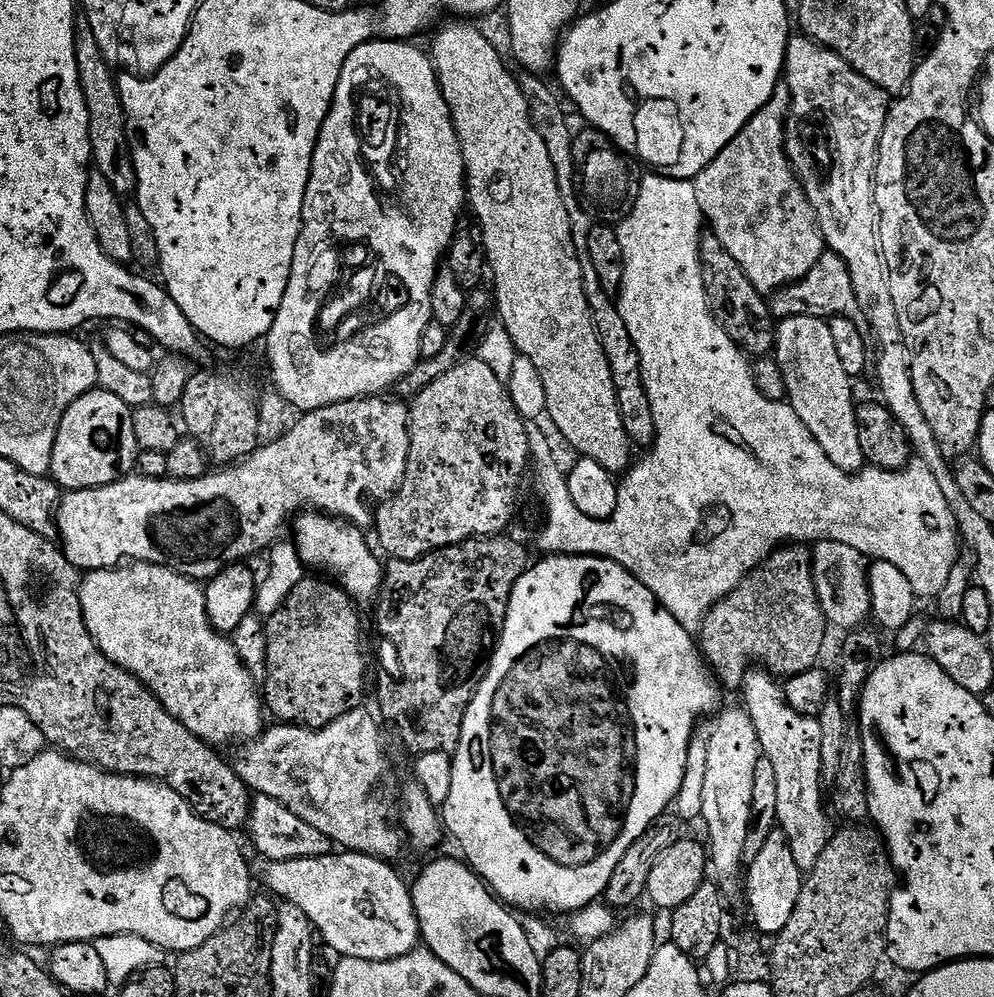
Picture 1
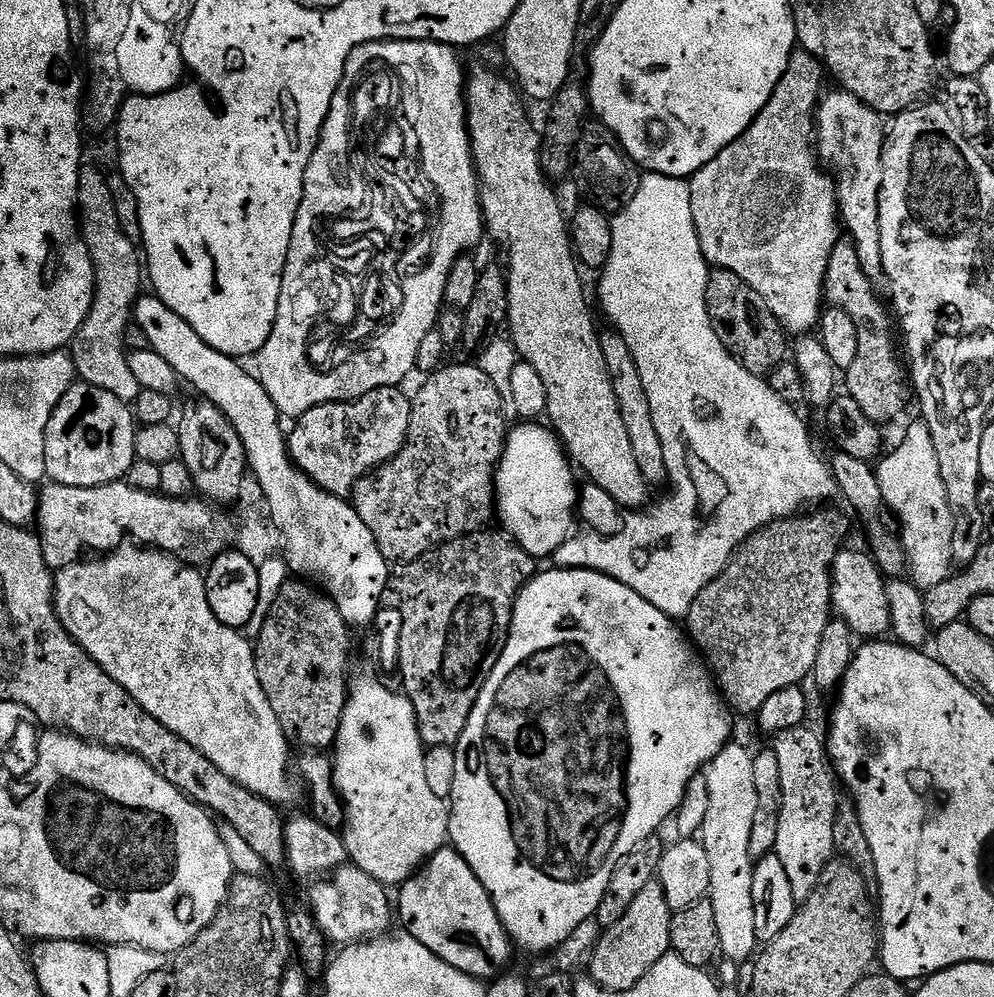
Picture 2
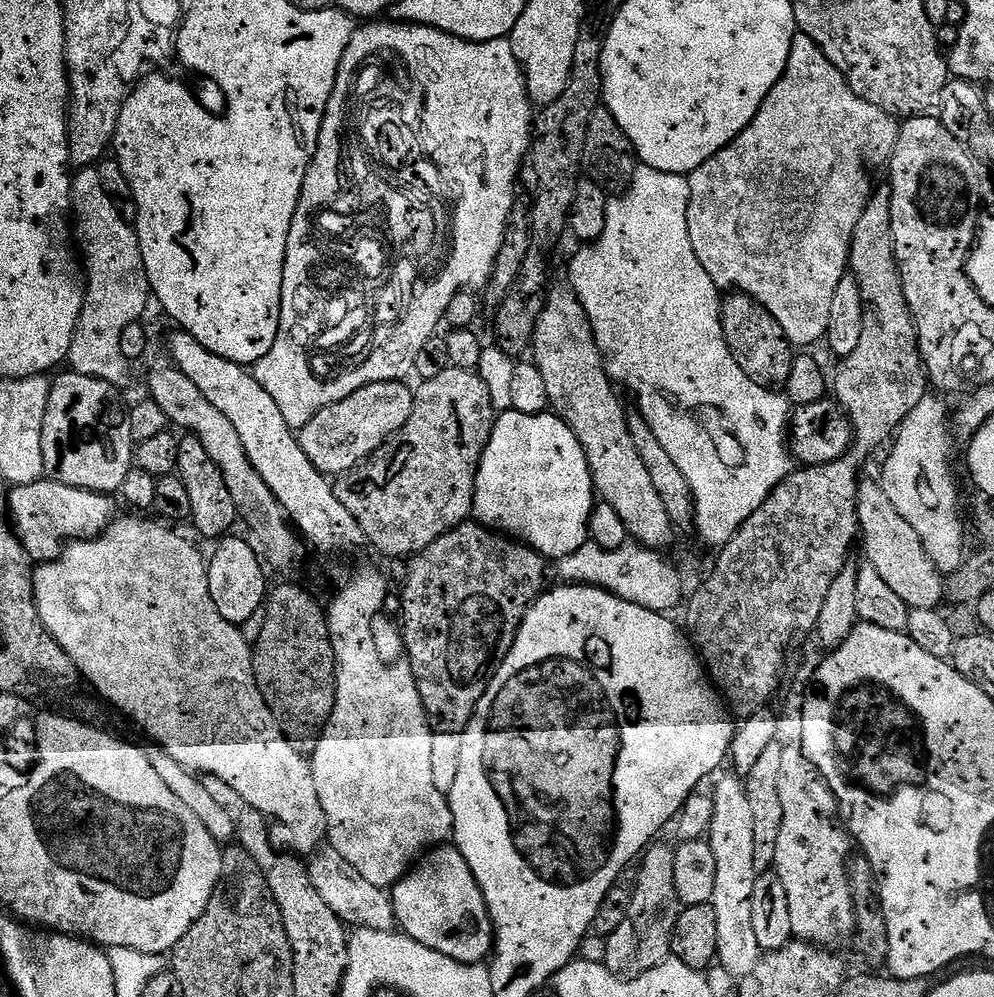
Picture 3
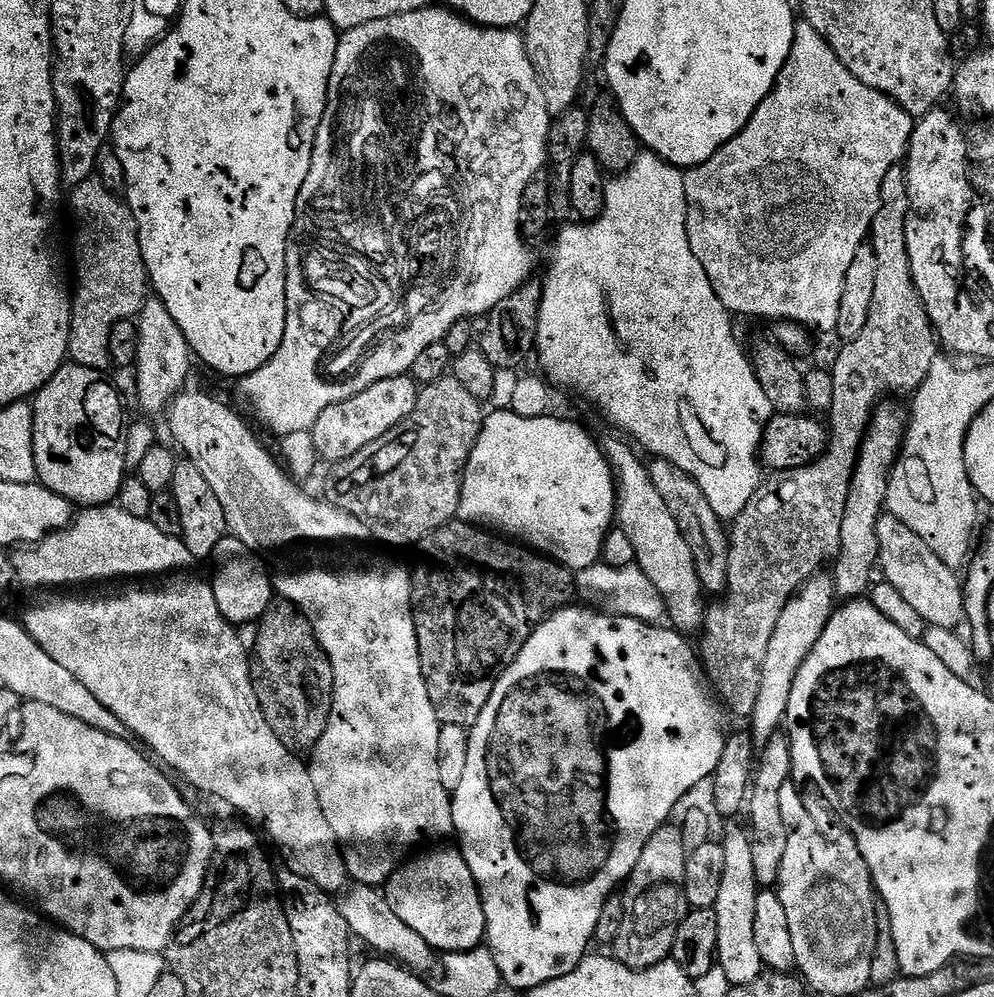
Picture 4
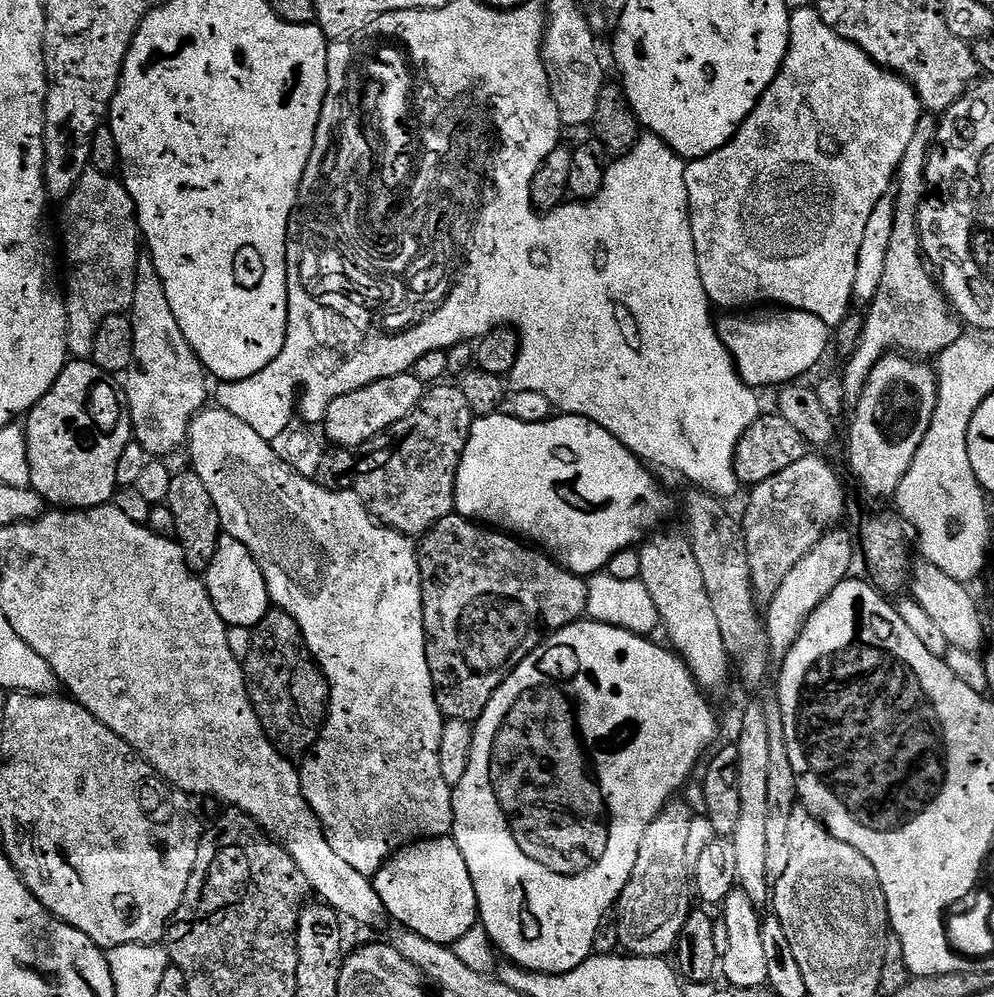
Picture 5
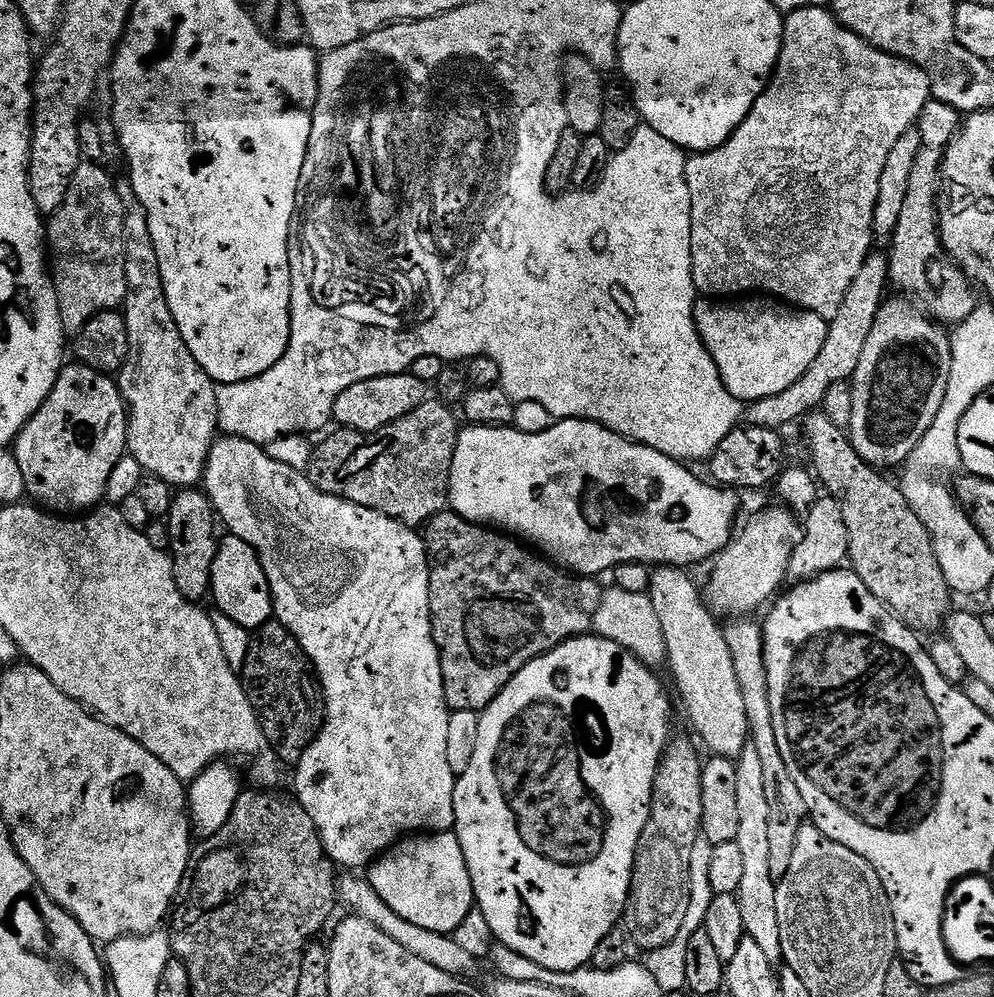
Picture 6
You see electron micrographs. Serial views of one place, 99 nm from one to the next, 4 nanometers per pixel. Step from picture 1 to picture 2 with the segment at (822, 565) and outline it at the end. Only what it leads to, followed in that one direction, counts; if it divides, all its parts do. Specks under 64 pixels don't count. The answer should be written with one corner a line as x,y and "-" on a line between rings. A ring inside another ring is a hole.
842,550
832,563
832,607
835,615
846,622
853,634
860,638
884,638
889,635
892,622
890,602
887,600
886,577
867,551

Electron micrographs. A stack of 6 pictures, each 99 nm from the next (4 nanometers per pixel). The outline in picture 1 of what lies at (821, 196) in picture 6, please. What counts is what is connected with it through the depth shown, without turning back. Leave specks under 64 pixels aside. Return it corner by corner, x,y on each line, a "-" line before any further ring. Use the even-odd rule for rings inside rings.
787,83
777,84
770,102
766,102
766,106
762,106
762,110
758,110
758,114
754,114
754,118
750,118
750,122
730,141
726,146
726,150
722,150
722,154
718,154
718,158
714,158
714,162
710,162
710,166
706,166
706,170
699,172
694,181
700,214
706,221
707,227
716,235
718,242
722,242
722,246
726,246
730,258
734,258
734,262
738,262
738,266
742,268
746,278
750,278
752,285
762,294
774,293
779,288
785,288
787,284
797,284
803,276
810,274
810,270
814,270
814,266
826,251
826,238
820,233
819,223
814,222
812,204
808,201
808,196
804,192
800,181
796,179
793,173
792,166
788,162
788,153
784,151
784,130
791,106
792,95

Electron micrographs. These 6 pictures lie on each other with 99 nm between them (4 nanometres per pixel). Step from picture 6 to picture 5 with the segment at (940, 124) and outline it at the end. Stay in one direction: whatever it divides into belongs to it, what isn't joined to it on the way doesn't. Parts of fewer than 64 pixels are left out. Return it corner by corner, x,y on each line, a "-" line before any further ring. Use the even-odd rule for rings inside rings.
921,115
914,138
910,138
910,146
906,146
906,154
902,154
902,162
896,170
894,235
890,237
890,250
886,253
882,286
878,286
878,294
867,305
868,316
863,317
860,342
847,357
848,365
842,371
849,402
855,402
860,397
864,384
870,378
870,370
893,350
912,358
935,358
962,338
961,321
944,295
937,277
930,271
920,246
919,210
925,198
925,168
928,149
936,137
936,125
937,121
931,115

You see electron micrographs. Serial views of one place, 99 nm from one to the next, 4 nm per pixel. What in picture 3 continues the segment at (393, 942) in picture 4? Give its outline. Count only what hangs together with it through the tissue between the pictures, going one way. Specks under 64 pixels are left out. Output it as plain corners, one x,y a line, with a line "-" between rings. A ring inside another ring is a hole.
331,846
321,847
307,861
307,865
310,882
314,882
314,888
318,894
322,894
326,906
330,906
330,910
334,910
334,914
338,914
345,925
353,929
393,931
396,915
391,895
385,889
366,882
366,878
362,878
362,874
358,874
358,870
354,870
354,866
350,866
350,862
346,862
346,858
338,855

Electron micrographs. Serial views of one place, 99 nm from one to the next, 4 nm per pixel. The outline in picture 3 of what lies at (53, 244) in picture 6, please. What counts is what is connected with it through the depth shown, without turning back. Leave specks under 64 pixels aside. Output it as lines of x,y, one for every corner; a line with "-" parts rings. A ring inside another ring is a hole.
99,167
82,168
73,175
70,216
74,221
74,240
86,273
86,287
82,314
70,342
67,363
71,371
110,382
117,390
123,389
133,368
126,354
122,354
122,330
141,319
140,315
147,310
152,296
136,229
129,221
128,224
124,221
120,208
121,205
106,194

